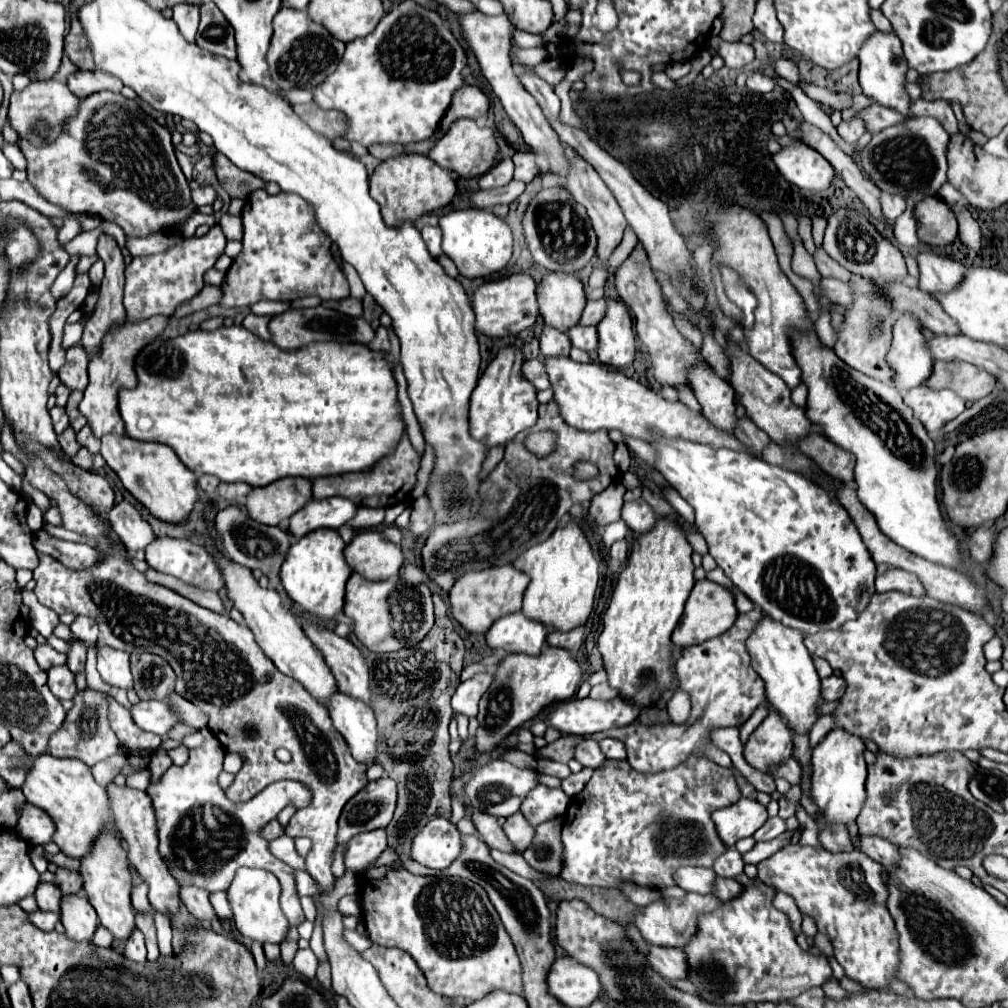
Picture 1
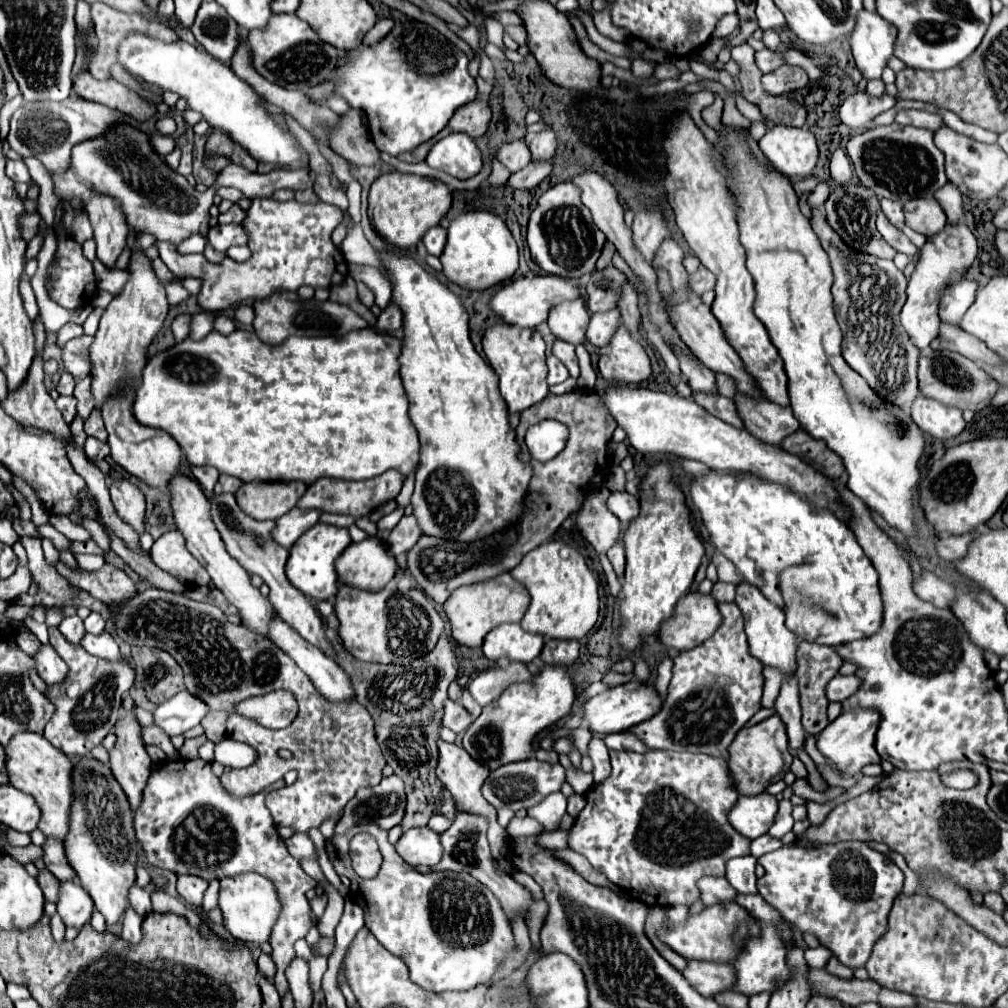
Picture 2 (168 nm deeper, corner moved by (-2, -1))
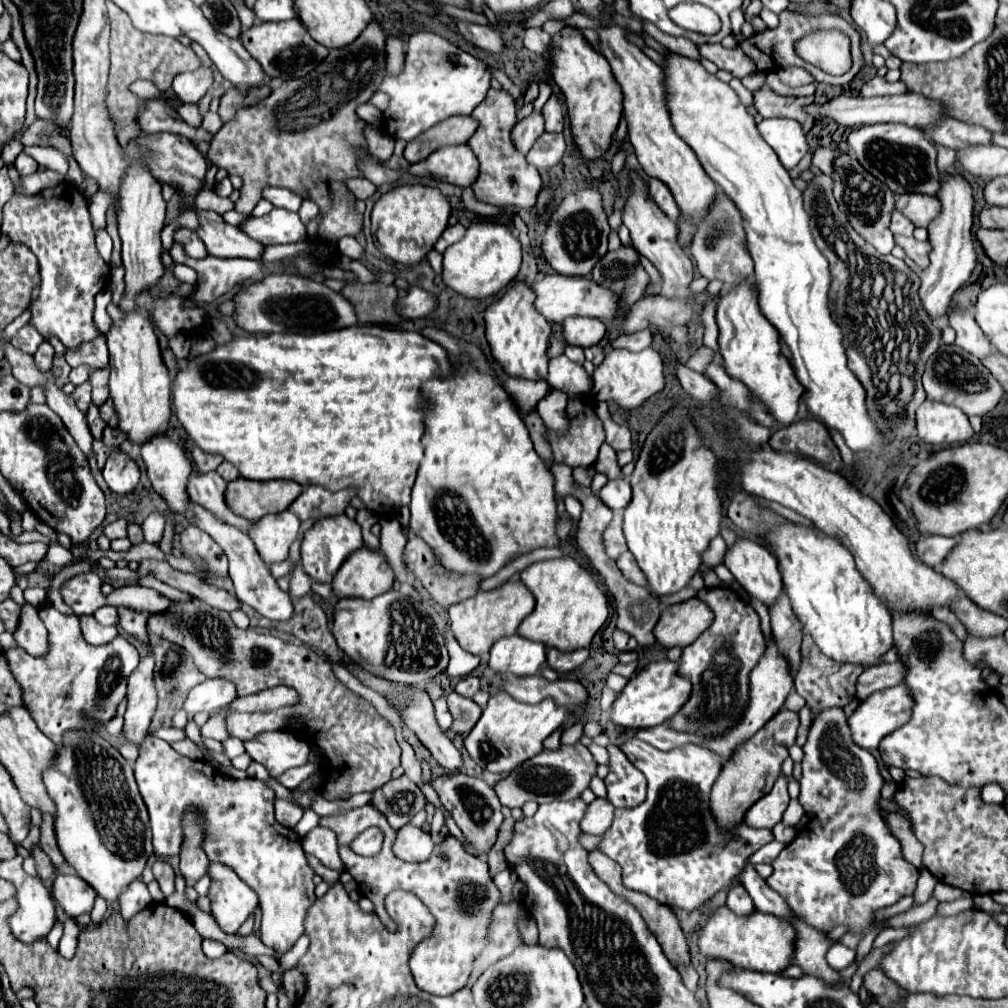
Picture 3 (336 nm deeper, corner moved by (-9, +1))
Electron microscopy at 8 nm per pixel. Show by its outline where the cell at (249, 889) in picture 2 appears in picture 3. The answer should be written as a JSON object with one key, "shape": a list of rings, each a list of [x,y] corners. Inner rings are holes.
{"shape":[[[209,862],[207,876],[211,878],[209,894],[211,916],[225,934],[235,934],[239,926],[255,912],[257,894],[225,864]]]}

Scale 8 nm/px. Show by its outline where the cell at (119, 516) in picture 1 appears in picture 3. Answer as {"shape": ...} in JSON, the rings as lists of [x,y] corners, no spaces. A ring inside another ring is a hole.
{"shape":[[[117,450],[107,458],[103,466],[103,478],[113,492],[123,496],[127,492],[133,492],[139,484],[139,466],[129,458],[129,454]]]}

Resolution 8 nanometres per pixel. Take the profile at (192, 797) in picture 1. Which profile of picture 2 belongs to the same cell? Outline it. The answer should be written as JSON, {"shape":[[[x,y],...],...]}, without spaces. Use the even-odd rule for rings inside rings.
{"shape":[[[202,758],[164,762],[150,774],[142,794],[142,806],[134,816],[136,836],[142,844],[146,860],[160,870],[192,874],[204,880],[222,880],[224,874],[258,872],[276,884],[282,898],[282,914],[274,924],[270,946],[277,967],[274,984],[281,998],[289,991],[285,970],[296,956],[292,946],[316,924],[306,892],[318,884],[300,868],[300,862],[288,854],[270,810],[266,810],[266,794],[282,786],[284,780],[272,784],[256,796],[236,800],[230,798],[230,794],[226,794],[220,786],[210,762],[204,762]]]}

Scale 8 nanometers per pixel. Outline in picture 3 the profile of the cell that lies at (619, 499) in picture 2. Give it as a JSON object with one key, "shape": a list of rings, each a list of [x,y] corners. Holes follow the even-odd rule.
{"shape":[[[617,478],[617,480],[609,480],[601,490],[599,490],[599,498],[613,510],[613,512],[621,512],[629,500],[631,500],[631,488],[629,482],[625,478]]]}

